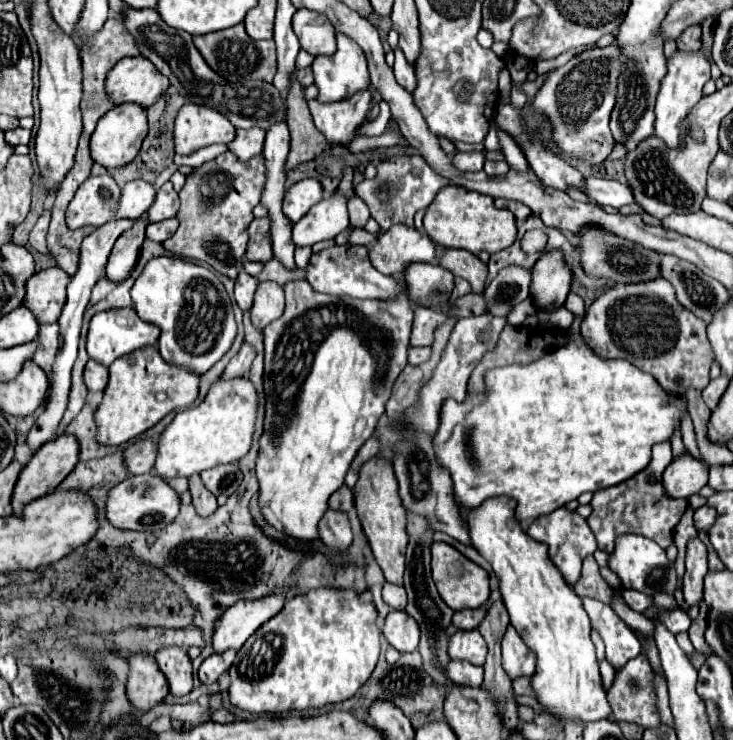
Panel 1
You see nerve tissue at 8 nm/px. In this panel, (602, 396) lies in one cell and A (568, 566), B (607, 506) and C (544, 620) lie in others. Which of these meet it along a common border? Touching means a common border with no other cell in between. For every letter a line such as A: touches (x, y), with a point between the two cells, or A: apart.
A: touches (544, 514)
B: touches (635, 473)
C: touches (494, 496)

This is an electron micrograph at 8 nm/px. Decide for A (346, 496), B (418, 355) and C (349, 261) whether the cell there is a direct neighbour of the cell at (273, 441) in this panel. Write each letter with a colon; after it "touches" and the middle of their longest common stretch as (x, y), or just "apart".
A: touches (332, 493)
B: touches (407, 355)
C: touches (346, 295)

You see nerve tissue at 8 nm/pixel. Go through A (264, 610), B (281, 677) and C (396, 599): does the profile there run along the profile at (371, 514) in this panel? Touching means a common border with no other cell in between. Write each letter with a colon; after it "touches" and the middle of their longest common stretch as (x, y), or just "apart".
A: apart
B: apart
C: touches (395, 583)

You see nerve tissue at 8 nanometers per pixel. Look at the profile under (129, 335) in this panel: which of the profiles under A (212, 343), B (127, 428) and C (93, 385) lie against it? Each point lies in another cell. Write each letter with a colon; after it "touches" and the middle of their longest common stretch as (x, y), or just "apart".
A: touches (149, 322)
B: touches (132, 351)
C: touches (99, 362)

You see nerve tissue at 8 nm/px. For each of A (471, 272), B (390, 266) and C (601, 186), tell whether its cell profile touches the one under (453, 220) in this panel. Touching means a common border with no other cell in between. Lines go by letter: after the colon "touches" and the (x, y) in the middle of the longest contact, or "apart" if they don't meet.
A: touches (462, 249)
B: touches (429, 237)
C: apart

